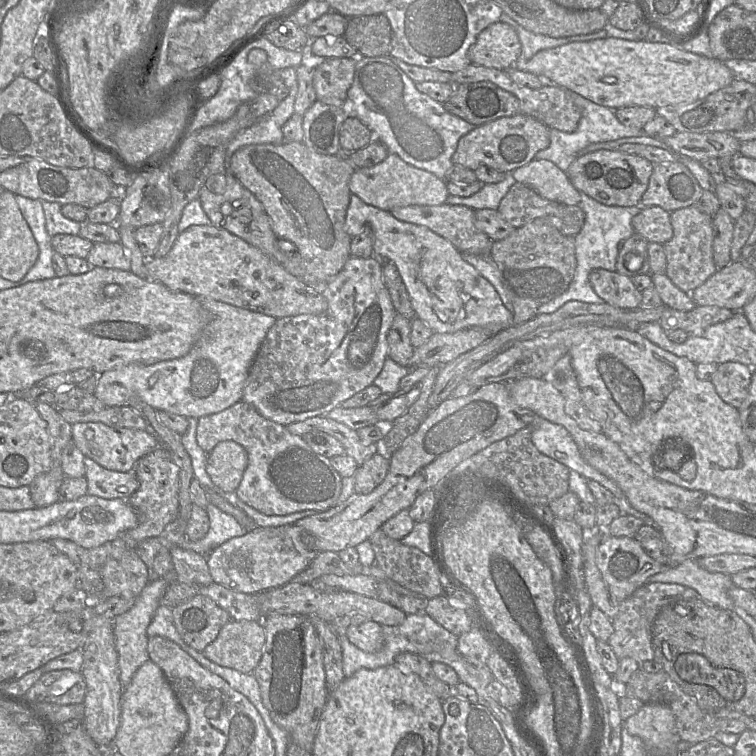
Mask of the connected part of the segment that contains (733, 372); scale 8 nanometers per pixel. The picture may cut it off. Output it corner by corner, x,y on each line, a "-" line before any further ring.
738,362
721,363
717,365
711,382
724,402
739,409
747,397
752,371
752,368

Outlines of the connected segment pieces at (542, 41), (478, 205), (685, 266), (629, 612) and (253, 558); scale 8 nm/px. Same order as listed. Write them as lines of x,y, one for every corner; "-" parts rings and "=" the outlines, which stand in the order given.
502,13
500,21
511,25
517,32
521,42
521,59
528,60
541,50
555,48
571,42
583,42
608,37
604,29
591,34
553,38
543,34
535,34
526,30
506,13
=
505,173
505,178
498,183
484,184
483,187
470,197
452,196
446,200
446,204
460,205
475,210
497,210
503,197
516,183
512,173
=
694,206
675,210
671,212
670,217
673,236
663,244
666,275
680,290
691,293
717,271
713,259
712,217
700,212
=
648,582
637,588
628,598
620,602
618,612
612,619
613,634
607,641
616,657
635,659
640,665
654,659
652,648
652,625
659,610
671,602
699,597
691,588
675,583
=
291,525
259,527
248,530
240,537
224,542
207,556
207,565
213,582
230,590
260,594
261,592
282,587
307,568
317,555
315,549
300,554
286,530

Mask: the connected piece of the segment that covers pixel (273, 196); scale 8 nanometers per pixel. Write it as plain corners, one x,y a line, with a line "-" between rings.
283,141
281,144
255,144
238,149
231,157
229,171
262,204
277,237
279,248
286,254
298,253
306,261
319,267
333,279
350,257
350,237
344,230
345,216
350,202
349,180
356,168
343,156
320,154
303,142

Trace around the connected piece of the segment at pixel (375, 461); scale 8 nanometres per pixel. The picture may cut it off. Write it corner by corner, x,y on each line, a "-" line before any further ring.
383,451
376,453
364,464
357,467
354,474
355,493
369,494
385,479
390,467
389,457

